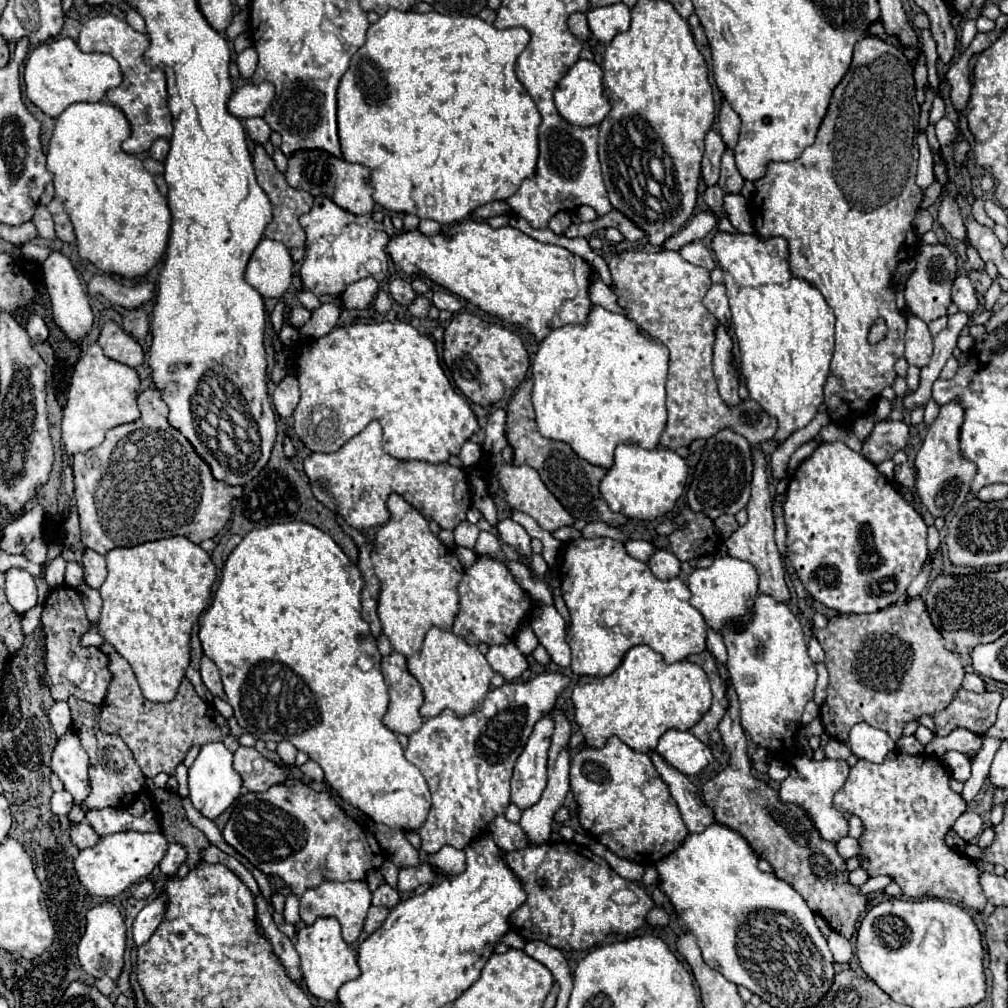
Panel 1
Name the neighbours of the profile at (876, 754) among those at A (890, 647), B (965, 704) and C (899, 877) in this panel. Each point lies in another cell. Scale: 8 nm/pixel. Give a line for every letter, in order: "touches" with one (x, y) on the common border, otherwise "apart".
A: touches (872, 726)
B: apart
C: touches (874, 761)

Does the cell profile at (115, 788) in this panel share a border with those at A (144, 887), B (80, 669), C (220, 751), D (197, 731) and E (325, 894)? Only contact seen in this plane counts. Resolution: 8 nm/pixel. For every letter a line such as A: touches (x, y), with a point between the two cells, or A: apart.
A: apart
B: touches (83, 699)
C: apart
D: touches (123, 741)
E: apart

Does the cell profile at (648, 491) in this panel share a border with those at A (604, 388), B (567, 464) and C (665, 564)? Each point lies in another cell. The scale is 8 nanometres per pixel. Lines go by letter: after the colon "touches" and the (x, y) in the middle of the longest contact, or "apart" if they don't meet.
A: touches (629, 443)
B: touches (605, 499)
C: apart

